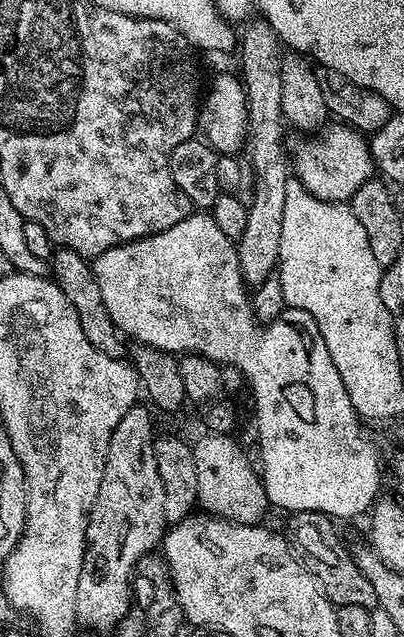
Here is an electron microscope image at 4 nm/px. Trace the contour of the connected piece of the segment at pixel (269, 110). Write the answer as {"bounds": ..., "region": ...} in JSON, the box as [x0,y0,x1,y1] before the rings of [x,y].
{"bounds":[236,21,291,287],"region":[[[250,21],[240,31],[239,51],[241,50],[241,71],[239,77],[245,88],[245,103],[249,109],[249,125],[247,127],[247,150],[249,146],[249,162],[253,165],[251,173],[251,195],[253,199],[247,202],[245,211],[245,227],[241,237],[236,239],[237,255],[239,256],[239,272],[246,287],[257,286],[263,280],[267,280],[277,269],[279,261],[279,240],[283,240],[283,200],[287,198],[287,184],[291,181],[291,160],[287,155],[287,148],[282,145],[285,140],[287,123],[281,111],[281,60],[282,47],[277,40],[277,34],[266,26],[264,21]]]}

